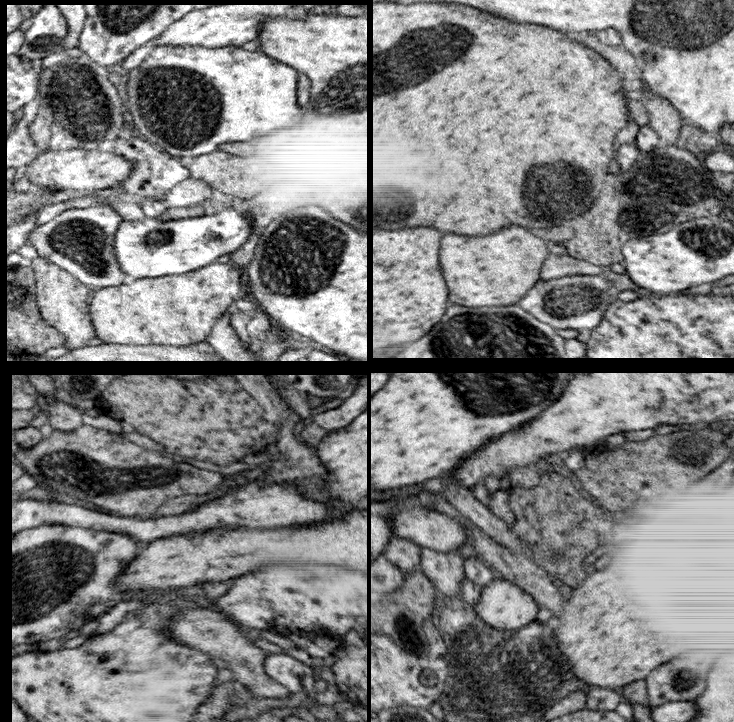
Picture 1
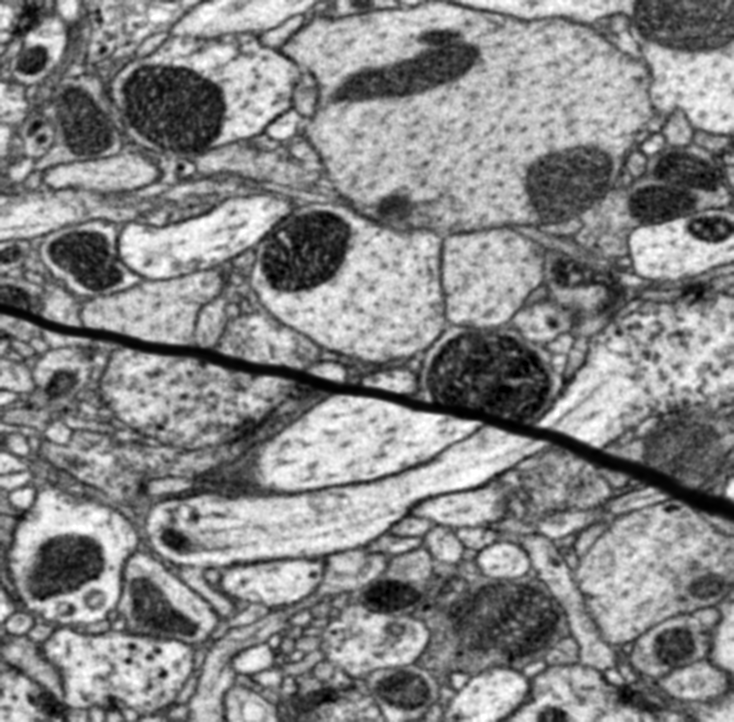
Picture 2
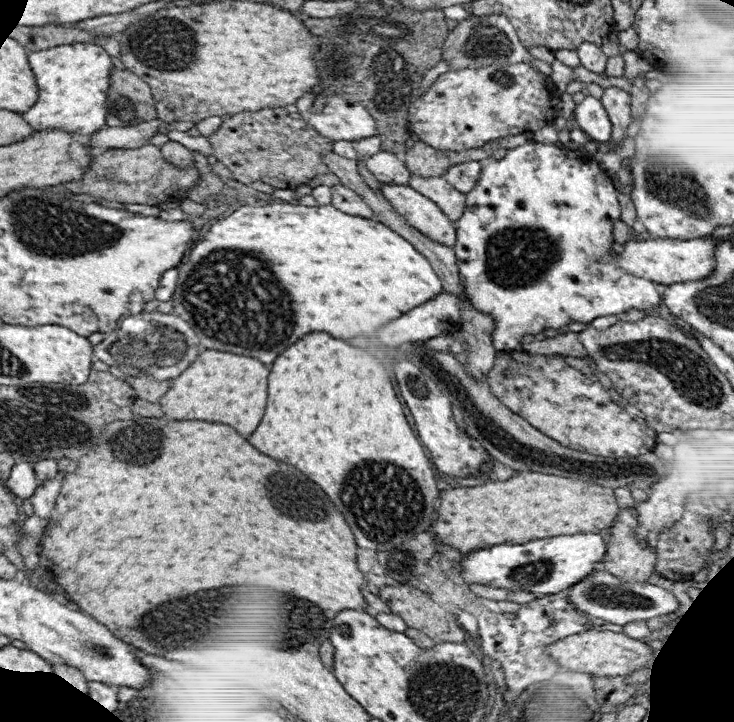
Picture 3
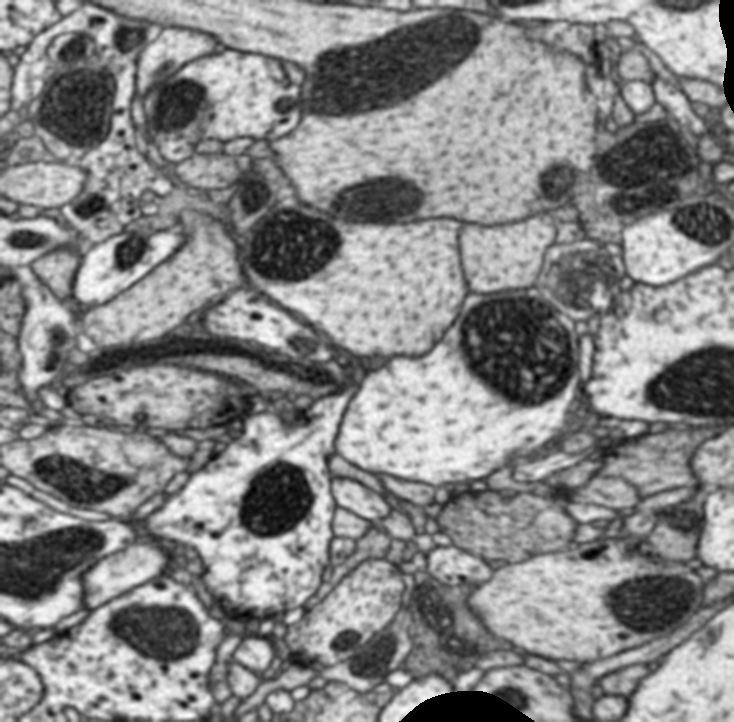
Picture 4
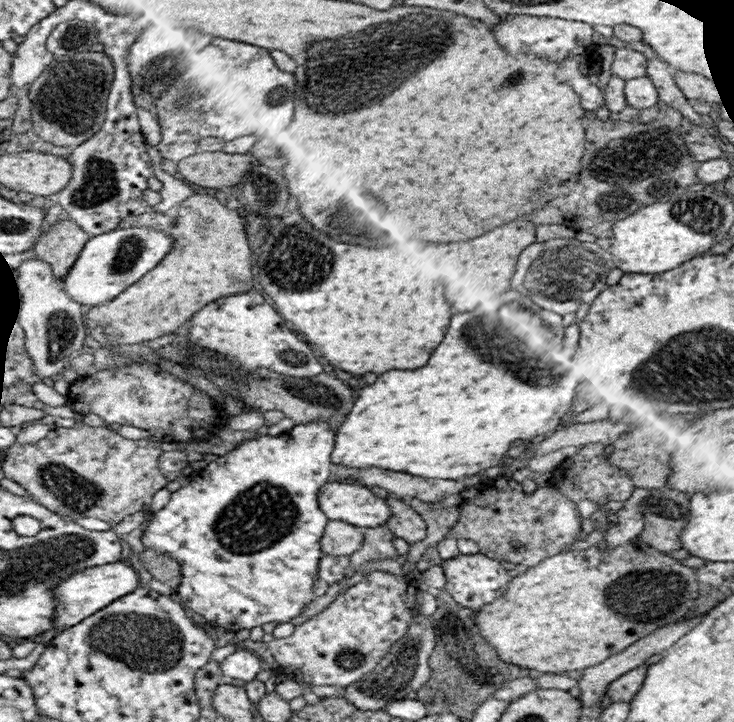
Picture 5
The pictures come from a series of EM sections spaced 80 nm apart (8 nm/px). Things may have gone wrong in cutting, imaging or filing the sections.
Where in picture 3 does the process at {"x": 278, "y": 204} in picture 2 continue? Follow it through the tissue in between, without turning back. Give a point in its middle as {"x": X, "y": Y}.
{"x": 546, "y": 567}

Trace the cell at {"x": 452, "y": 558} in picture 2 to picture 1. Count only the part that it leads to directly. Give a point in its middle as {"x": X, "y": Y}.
{"x": 444, "y": 573}

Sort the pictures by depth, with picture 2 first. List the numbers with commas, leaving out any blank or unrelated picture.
2, 1, 3, 4, 5

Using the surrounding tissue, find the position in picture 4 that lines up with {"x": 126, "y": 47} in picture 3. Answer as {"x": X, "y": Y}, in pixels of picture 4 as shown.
{"x": 702, "y": 585}

